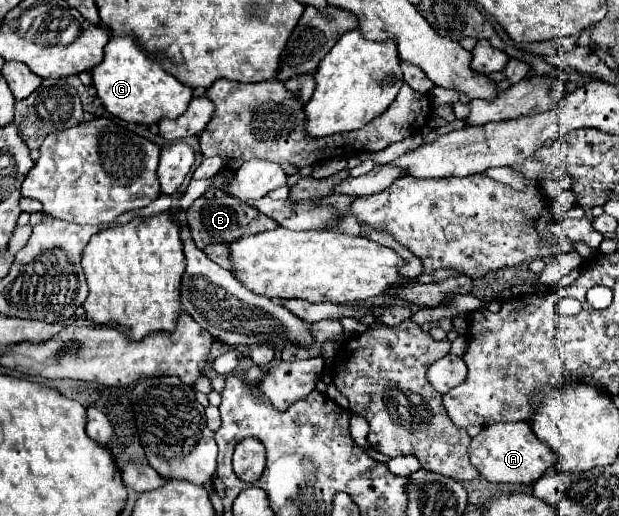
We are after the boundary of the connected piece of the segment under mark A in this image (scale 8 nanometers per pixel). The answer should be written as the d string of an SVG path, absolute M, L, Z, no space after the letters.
M493 423L483 427L481 433L471 439L469 457L471 463L477 467L479 475L493 483L531 485L557 463L553 451L535 437L529 423Z

